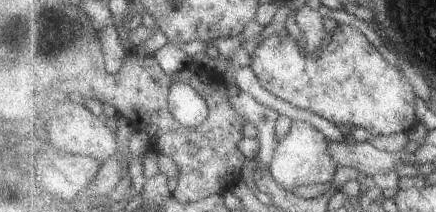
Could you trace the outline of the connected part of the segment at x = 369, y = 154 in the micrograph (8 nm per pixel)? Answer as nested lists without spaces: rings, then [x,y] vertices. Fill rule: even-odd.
[[[329,140],[329,152],[331,158],[340,166],[348,166],[356,169],[358,172],[367,175],[387,174],[387,172],[395,172],[398,165],[407,165],[417,168],[418,164],[414,161],[413,152],[405,152],[399,150],[397,152],[387,152],[375,148],[369,141],[356,142],[333,142]]]

